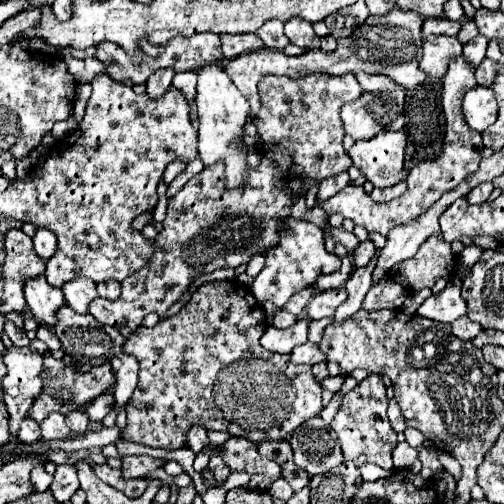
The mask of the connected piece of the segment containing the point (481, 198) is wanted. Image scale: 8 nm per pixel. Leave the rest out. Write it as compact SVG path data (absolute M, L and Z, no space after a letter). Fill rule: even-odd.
M484 182L484 184L476 186L476 188L472 188L472 190L470 190L470 194L466 196L466 200L468 200L470 204L482 204L482 202L486 202L486 200L488 200L488 196L490 196L490 192L492 192L492 190L494 190L492 182Z

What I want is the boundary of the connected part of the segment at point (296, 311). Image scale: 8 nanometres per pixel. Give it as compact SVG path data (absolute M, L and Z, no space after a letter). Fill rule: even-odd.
M304 288L304 290L296 292L296 294L282 306L282 310L288 310L288 312L294 314L294 316L304 316L304 308L308 306L308 302L310 302L312 296L314 296L314 288Z

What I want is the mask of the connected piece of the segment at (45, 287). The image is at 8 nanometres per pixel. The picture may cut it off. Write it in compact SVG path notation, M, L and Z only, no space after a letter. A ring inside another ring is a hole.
M44 276L26 280L24 298L26 298L26 304L28 304L28 308L32 310L34 318L36 318L40 324L46 324L46 326L50 326L50 328L56 326L56 312L58 312L62 306L66 306L64 292L62 292L60 288L50 286Z

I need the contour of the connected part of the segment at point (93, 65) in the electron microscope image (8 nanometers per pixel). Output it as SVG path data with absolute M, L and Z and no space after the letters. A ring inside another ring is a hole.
M62 50L62 54L64 54L64 60L68 64L68 70L74 74L74 78L80 84L90 84L98 74L104 72L104 64L100 64L100 60L96 60L96 58L78 60L78 58L72 58L66 50Z

